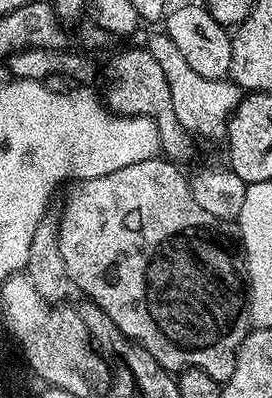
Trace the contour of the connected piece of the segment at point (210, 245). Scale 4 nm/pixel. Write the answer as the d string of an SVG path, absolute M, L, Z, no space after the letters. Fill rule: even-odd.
M154 157L144 159L135 165L127 165L123 169L115 169L115 173L107 173L103 177L94 179L84 178L74 182L73 187L65 195L65 204L61 207L61 217L57 224L59 252L66 265L66 273L73 284L80 287L82 296L90 295L93 303L121 330L126 336L136 336L137 331L137 307L142 307L147 314L153 318L153 323L174 343L177 347L182 347L189 354L189 363L201 368L202 371L218 381L224 381L231 377L235 369L237 351L241 348L241 342L251 330L249 322L249 305L247 302L247 272L245 269L245 256L242 248L236 242L233 243L225 236L223 223L216 219L211 213L207 213L195 201L192 195L190 180L185 180L185 175L176 162L170 162L164 157Z

